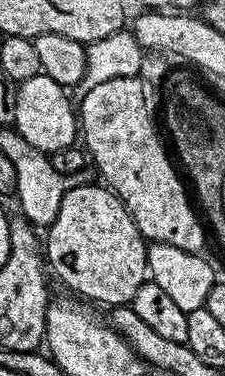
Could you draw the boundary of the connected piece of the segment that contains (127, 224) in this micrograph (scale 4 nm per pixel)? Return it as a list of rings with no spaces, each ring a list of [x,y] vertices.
[[[80,185],[69,190],[65,200],[61,200],[61,212],[57,212],[57,220],[53,220],[46,234],[45,258],[49,263],[50,273],[55,273],[69,289],[76,290],[81,296],[80,299],[92,298],[95,302],[104,302],[108,308],[126,306],[137,296],[137,288],[141,288],[148,281],[149,243],[137,228],[137,224],[133,224],[133,216],[129,216],[123,201],[106,185]]]

